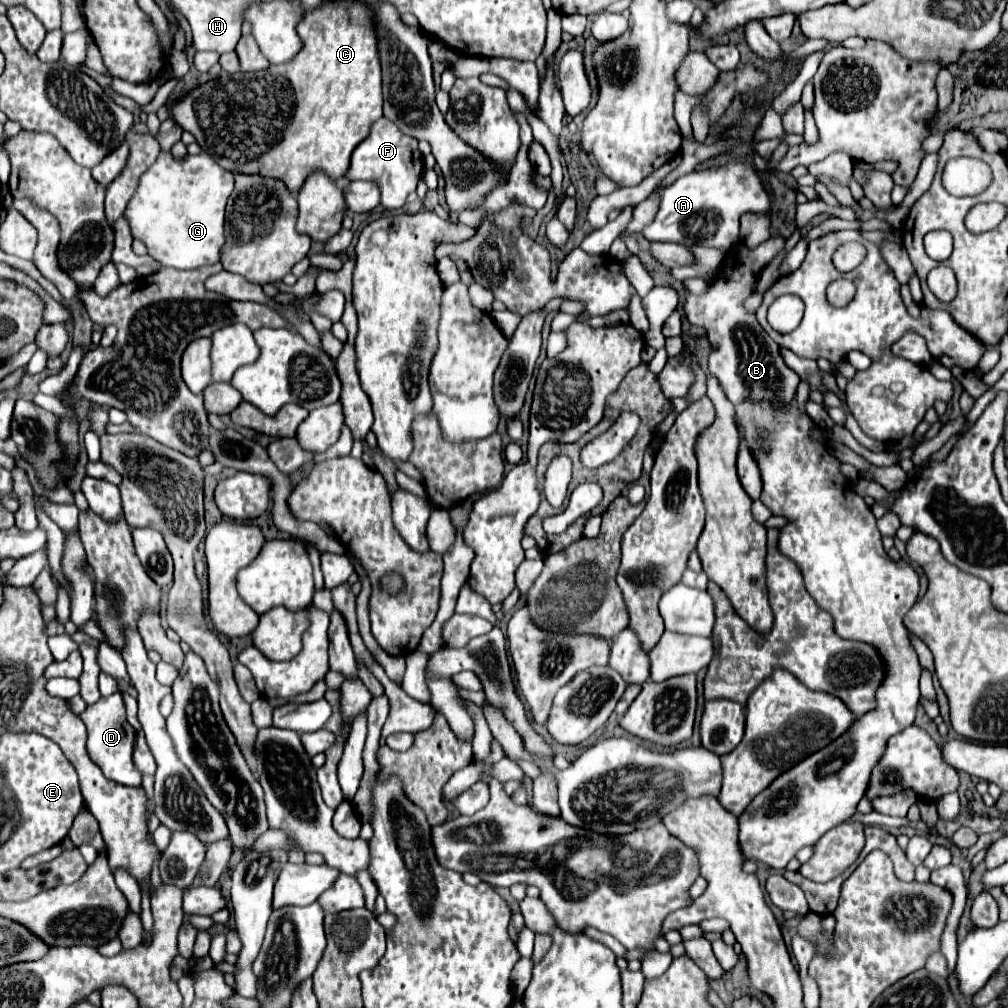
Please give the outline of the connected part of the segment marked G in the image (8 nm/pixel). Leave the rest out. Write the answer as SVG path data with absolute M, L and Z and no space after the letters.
M163 153L139 179L137 193L129 201L125 215L133 237L147 245L155 261L173 269L199 269L203 265L215 265L221 259L221 247L225 243L225 203L231 191L233 173L225 171L211 155L187 155L185 161L175 161L171 153Z

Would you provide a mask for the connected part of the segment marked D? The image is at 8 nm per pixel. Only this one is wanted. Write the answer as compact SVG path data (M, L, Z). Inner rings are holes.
M118 691L115 695L99 699L95 705L89 705L81 715L81 719L87 725L87 733L89 733L87 751L91 759L101 767L103 775L127 787L140 786L141 774L137 773L137 769L133 767L133 745L137 732L127 722L122 693Z

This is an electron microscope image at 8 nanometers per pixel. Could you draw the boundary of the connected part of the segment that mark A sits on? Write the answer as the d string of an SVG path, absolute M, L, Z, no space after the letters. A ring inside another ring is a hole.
M727 163L723 167L691 171L669 187L659 189L659 209L641 235L647 241L673 241L703 247L717 247L727 253L739 241L739 217L743 213L769 213L769 195L751 165Z

